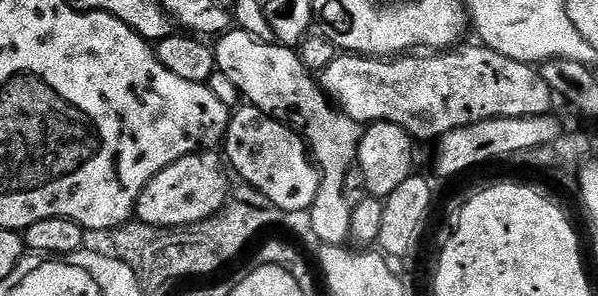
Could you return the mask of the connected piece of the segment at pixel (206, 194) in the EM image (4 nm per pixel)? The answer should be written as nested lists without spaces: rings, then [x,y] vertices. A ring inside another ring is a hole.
[[[203,149],[192,155],[185,155],[180,157],[180,161],[176,161],[172,165],[168,165],[160,173],[156,173],[156,177],[152,177],[152,181],[148,181],[148,185],[144,185],[144,189],[140,193],[136,204],[136,219],[139,223],[147,223],[153,227],[190,227],[193,223],[202,223],[208,217],[212,217],[217,211],[221,211],[228,202],[228,196],[226,196],[226,171],[228,175],[228,167],[224,162],[221,154],[213,155],[215,152],[210,149]]]

